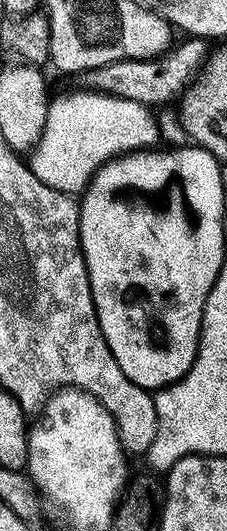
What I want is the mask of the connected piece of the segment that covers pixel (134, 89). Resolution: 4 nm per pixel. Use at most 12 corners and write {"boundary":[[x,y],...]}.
{"boundary":[[184,38],[155,60],[83,73],[103,96],[157,106],[184,95],[210,55]]}

